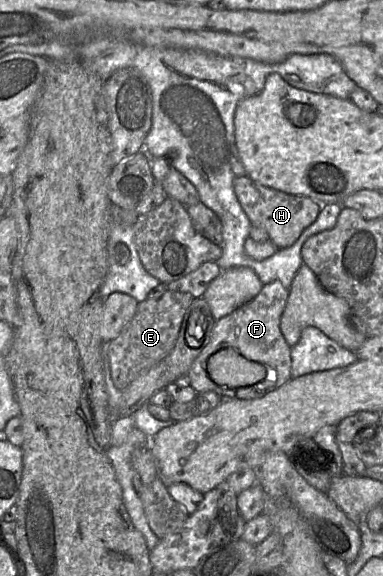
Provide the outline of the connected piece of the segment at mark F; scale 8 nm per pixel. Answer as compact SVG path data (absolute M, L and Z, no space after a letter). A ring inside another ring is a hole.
M280 281L263 285L258 295L250 302L238 307L229 315L216 321L210 343L193 362L187 375L187 382L198 392L213 391L223 399L255 399L263 397L270 390L287 383L291 377L292 347L286 342L280 328L281 316L289 297L289 289ZM224 348L233 348L245 358L259 362L267 368L267 379L256 384L230 388L218 385L208 371L209 358Z

